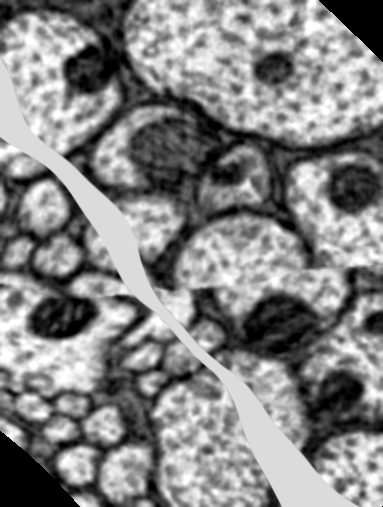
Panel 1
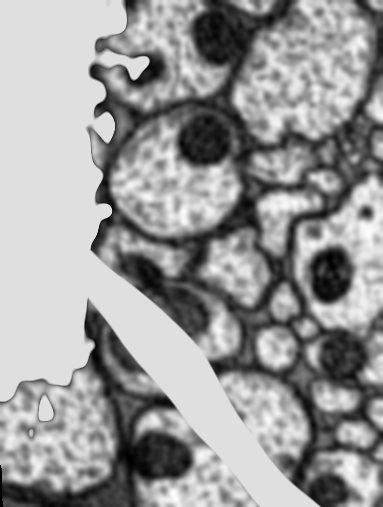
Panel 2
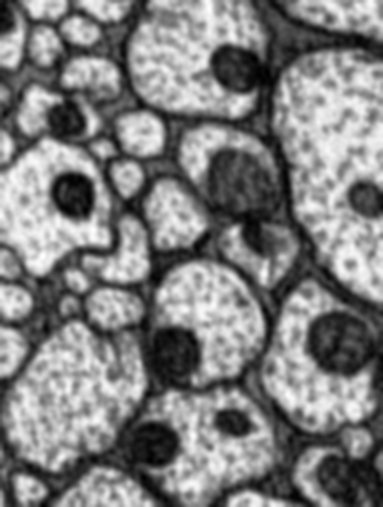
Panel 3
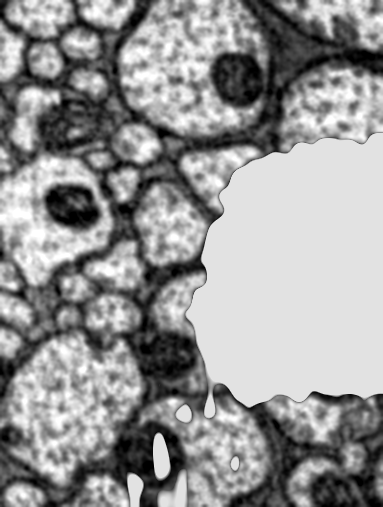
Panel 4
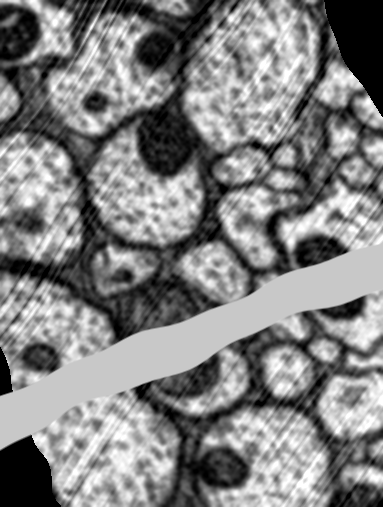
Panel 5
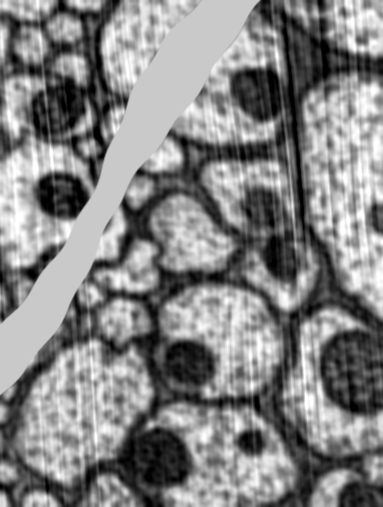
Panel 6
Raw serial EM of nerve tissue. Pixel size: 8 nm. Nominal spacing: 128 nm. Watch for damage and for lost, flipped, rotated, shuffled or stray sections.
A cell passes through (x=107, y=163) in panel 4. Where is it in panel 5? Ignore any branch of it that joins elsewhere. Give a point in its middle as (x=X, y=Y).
(x=327, y=350)

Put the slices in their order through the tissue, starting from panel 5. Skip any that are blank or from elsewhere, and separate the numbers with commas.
5, 1, 3, 2, 6, 4

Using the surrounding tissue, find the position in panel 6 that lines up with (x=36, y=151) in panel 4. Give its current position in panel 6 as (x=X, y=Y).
(x=23, y=141)

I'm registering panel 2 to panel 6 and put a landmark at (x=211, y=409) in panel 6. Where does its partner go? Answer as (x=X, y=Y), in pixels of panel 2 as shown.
(x=181, y=93)

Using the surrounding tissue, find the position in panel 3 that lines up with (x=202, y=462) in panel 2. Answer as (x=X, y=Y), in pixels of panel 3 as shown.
(x=200, y=57)

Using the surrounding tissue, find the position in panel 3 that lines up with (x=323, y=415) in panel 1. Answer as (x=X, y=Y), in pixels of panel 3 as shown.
(x=129, y=443)

